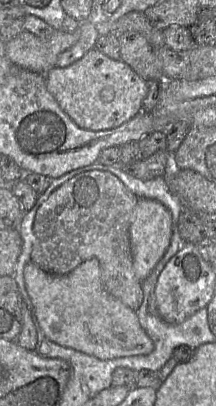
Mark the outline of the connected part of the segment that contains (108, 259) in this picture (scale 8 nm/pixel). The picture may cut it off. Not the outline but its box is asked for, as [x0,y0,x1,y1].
[31,170,143,313]

